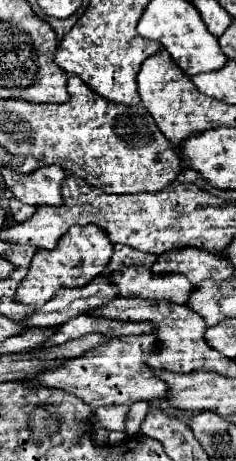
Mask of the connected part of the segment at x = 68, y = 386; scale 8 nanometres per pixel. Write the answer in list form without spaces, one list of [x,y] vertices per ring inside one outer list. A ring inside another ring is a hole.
[[[155,335],[113,337],[111,341],[83,353],[77,359],[71,359],[69,363],[57,369],[35,375],[33,381],[45,387],[63,389],[71,395],[77,395],[93,409],[101,405],[131,405],[141,399],[147,401],[149,405],[169,407],[167,383],[163,383],[163,379],[159,379],[155,371],[145,363],[145,359],[149,359],[153,353],[155,353]]]

